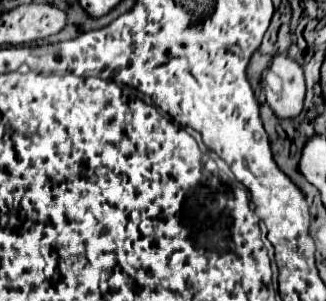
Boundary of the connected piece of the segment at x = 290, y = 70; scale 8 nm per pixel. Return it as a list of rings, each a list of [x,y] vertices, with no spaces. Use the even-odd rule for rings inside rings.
[[[276,55],[262,77],[266,103],[278,119],[294,119],[304,109],[304,75],[302,67],[288,55]]]

